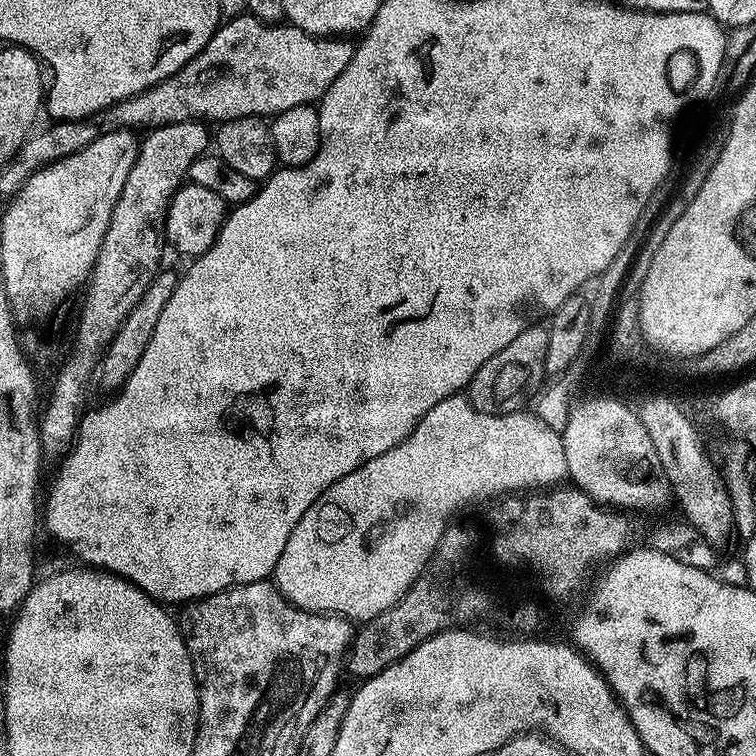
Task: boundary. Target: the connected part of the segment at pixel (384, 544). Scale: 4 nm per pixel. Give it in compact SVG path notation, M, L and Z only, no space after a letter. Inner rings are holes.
M467 395L451 396L438 402L438 406L434 406L434 410L430 410L430 414L426 414L411 434L398 446L394 446L394 450L386 450L384 454L378 454L378 458L370 458L370 462L358 466L358 470L338 478L334 486L324 489L322 498L318 498L318 502L310 506L310 510L306 510L306 514L302 514L302 518L294 526L294 531L286 542L286 550L282 550L282 558L278 558L278 566L274 573L274 587L284 599L289 600L292 605L301 608L304 612L317 612L320 616L343 616L349 622L373 620L378 614L390 610L390 606L397 604L406 594L406 590L410 590L412 584L420 576L425 575L430 558L441 547L440 539L445 539L445 529L453 519L451 516L467 500L476 500L479 496L497 495L496 497L499 497L501 494L516 494L521 490L535 489L537 486L554 486L567 476L564 437L561 433L552 430L550 426L546 426L545 422L540 421L535 411L521 410L505 416L482 414L482 410L475 408Z

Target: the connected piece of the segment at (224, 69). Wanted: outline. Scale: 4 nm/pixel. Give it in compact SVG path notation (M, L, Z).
M243 14L244 16L236 16L233 20L225 19L217 28L216 33L210 38L210 42L206 42L206 46L194 58L190 58L190 62L186 62L186 66L182 66L182 70L178 70L170 78L166 78L162 83L147 88L142 94L131 96L129 100L123 100L120 104L115 104L104 109L98 117L98 126L100 132L116 132L120 128L129 130L151 130L162 127L164 124L186 122L187 120L198 120L204 122L223 122L233 120L234 118L246 118L247 116L259 116L261 118L274 118L279 112L286 110L294 110L294 106L302 106L303 104L315 105L326 94L326 90L330 90L330 86L334 82L334 78L338 78L338 74L342 74L342 70L346 70L346 66L350 66L352 56L356 52L356 44L351 39L341 38L339 36L311 36L310 33L296 28L293 24L287 22L265 22L251 14Z

